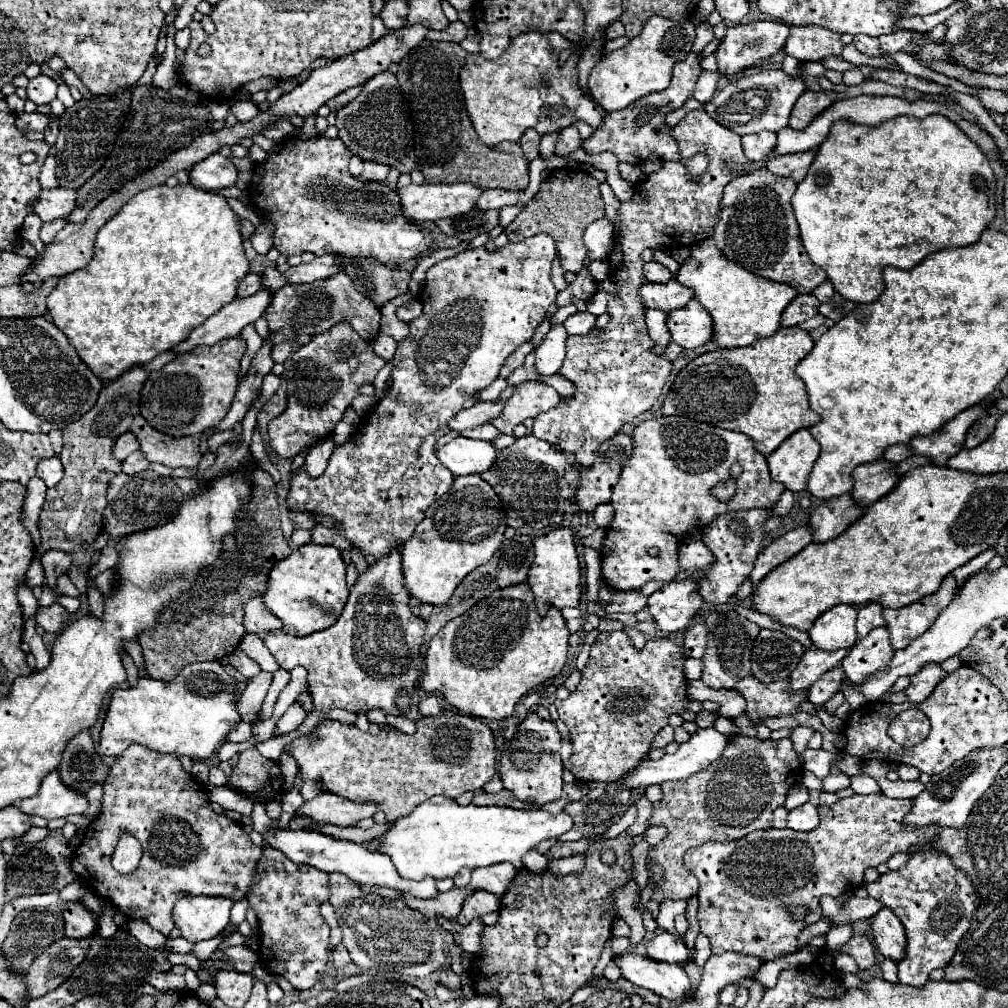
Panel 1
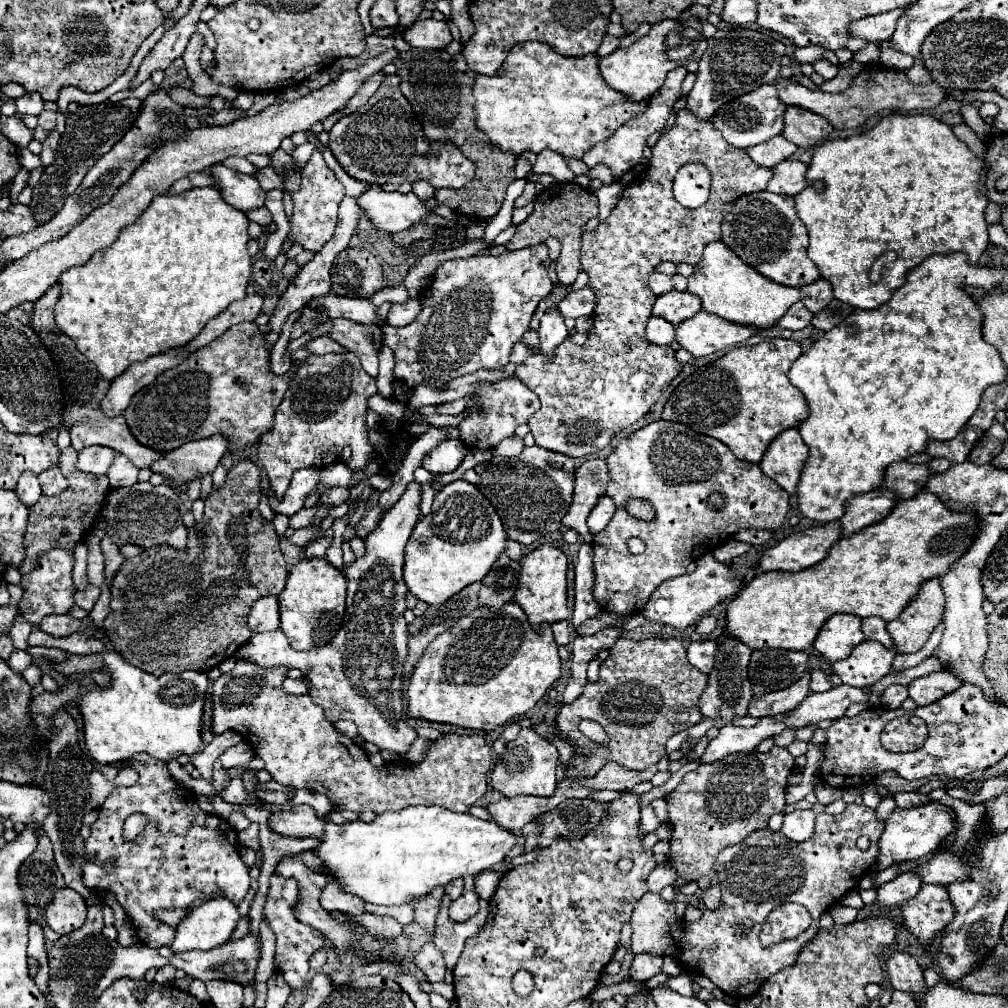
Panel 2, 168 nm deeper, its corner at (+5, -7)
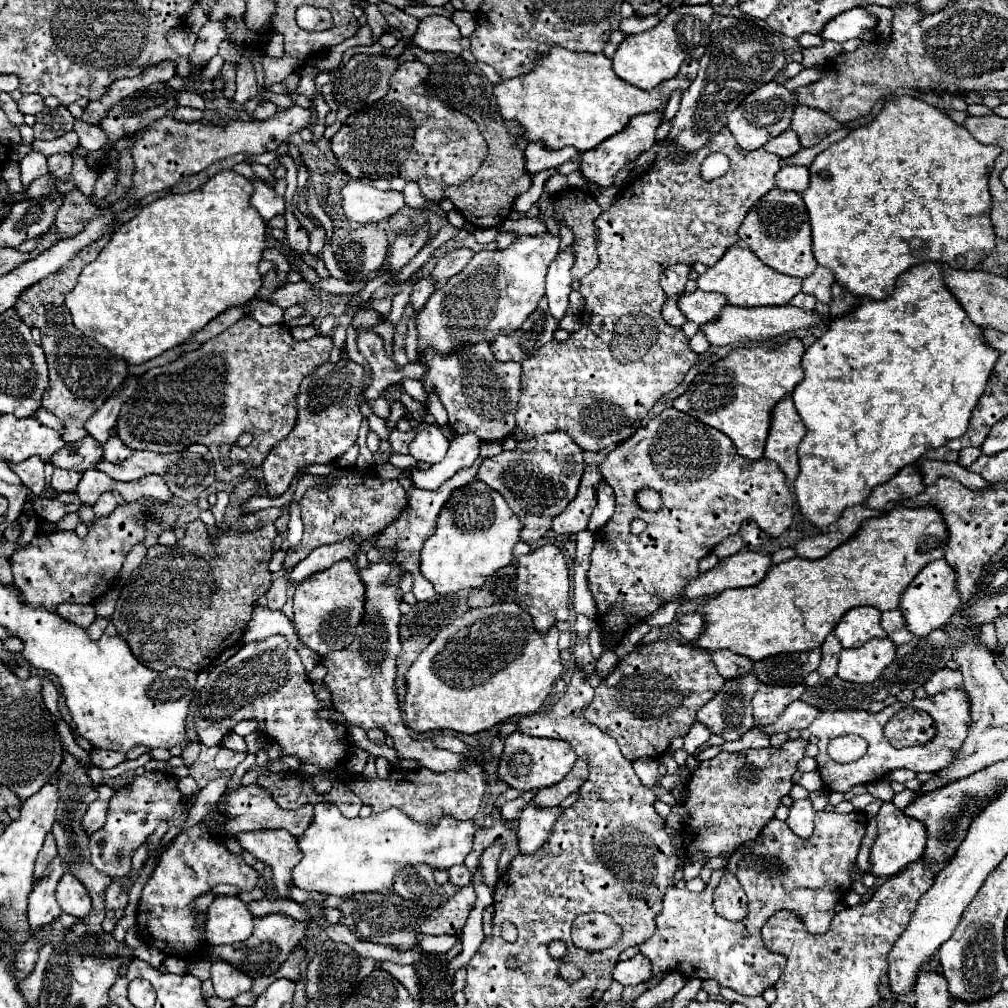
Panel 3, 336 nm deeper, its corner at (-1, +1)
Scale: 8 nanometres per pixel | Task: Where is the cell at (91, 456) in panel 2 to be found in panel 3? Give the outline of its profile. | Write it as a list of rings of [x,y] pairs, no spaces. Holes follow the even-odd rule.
[[[90,436],[66,444],[62,450],[58,450],[50,462],[56,468],[62,470],[74,470],[74,472],[86,472],[90,470],[98,460],[102,460],[102,448],[98,448],[98,444],[94,444],[94,440],[90,440]]]

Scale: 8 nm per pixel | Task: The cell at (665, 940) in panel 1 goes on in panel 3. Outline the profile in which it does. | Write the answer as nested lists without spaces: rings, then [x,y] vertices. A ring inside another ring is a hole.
[[[642,954],[634,956],[632,960],[618,962],[614,968],[614,980],[622,986],[636,986],[650,978],[650,964],[642,960]]]

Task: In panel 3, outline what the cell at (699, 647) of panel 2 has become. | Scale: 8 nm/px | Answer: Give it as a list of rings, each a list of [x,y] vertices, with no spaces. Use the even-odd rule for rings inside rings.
[[[726,650],[712,652],[712,660],[724,678],[740,678],[754,672],[754,666],[746,656],[738,656]],[[738,670],[744,670],[744,672],[738,672]]]

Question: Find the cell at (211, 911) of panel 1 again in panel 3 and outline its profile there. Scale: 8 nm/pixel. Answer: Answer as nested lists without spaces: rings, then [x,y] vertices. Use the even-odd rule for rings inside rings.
[[[218,896],[208,906],[206,938],[212,946],[244,942],[252,936],[254,916],[238,896]]]

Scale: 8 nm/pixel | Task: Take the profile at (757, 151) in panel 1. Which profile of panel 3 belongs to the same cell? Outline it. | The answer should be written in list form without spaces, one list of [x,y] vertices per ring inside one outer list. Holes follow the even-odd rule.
[[[788,128],[786,132],[782,132],[780,136],[776,136],[774,140],[770,140],[770,142],[764,146],[766,152],[772,152],[772,154],[776,154],[776,156],[780,156],[780,158],[794,156],[800,148],[802,148],[802,146],[800,146],[800,142],[798,142],[796,132],[790,130],[790,128]]]

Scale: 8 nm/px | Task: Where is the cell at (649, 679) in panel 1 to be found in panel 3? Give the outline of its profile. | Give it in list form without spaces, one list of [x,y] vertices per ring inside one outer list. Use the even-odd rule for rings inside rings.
[[[674,638],[654,642],[640,646],[634,654],[618,662],[616,670],[596,688],[596,696],[590,708],[586,708],[586,718],[618,742],[626,760],[632,762],[638,758],[660,758],[676,736],[688,734],[696,722],[696,712],[722,690],[724,682],[726,680],[718,676],[718,670],[714,668],[712,656],[708,652],[702,652],[690,644],[680,644]]]

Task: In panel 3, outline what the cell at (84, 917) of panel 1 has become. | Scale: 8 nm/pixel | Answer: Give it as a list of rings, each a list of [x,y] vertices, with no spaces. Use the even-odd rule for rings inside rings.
[[[64,874],[60,878],[56,888],[56,900],[66,914],[72,914],[78,918],[88,916],[88,912],[92,910],[88,890],[74,874]]]

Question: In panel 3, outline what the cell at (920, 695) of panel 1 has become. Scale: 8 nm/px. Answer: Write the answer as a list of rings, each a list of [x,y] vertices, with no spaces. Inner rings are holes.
[[[944,668],[944,670],[938,670],[926,684],[924,684],[926,692],[930,696],[942,692],[942,690],[948,690],[948,688],[962,688],[962,674],[958,670],[950,670],[950,668]]]

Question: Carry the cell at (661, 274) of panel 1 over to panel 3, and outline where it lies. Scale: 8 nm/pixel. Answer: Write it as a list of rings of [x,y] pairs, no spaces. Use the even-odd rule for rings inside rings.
[[[676,264],[676,266],[670,266],[662,272],[660,284],[662,284],[662,290],[666,292],[666,296],[676,296],[684,290],[690,270],[692,268],[686,266],[686,264]]]

